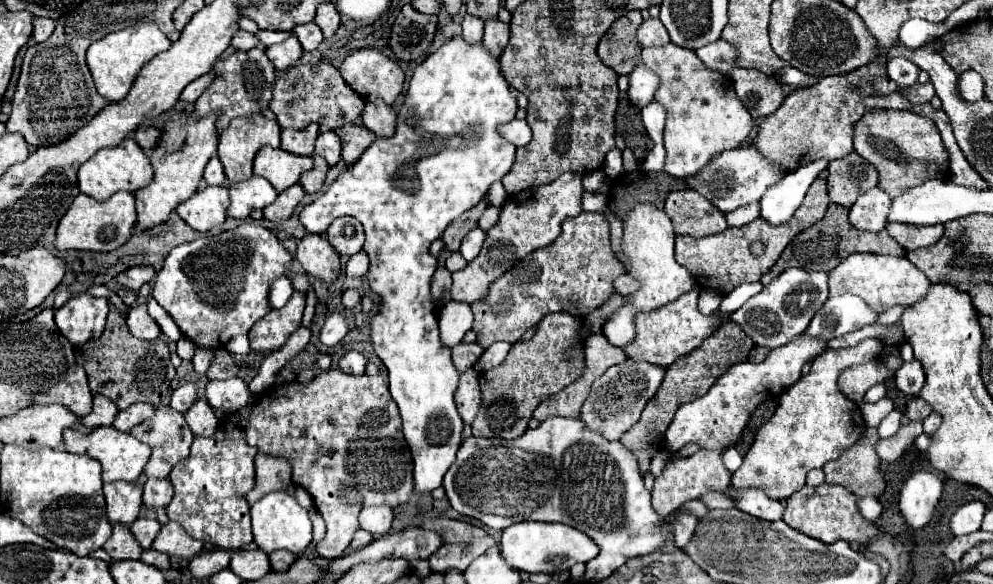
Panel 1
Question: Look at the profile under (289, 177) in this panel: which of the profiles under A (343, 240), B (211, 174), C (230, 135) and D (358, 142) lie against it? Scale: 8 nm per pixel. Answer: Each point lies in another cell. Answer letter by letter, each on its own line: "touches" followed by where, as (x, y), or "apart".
A: apart
B: apart
C: touches (257, 153)
D: apart

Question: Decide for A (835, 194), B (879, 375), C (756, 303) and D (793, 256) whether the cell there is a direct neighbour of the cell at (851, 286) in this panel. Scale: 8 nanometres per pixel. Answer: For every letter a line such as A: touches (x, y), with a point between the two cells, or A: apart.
A: apart
B: apart
C: touches (828, 284)
D: touches (864, 252)

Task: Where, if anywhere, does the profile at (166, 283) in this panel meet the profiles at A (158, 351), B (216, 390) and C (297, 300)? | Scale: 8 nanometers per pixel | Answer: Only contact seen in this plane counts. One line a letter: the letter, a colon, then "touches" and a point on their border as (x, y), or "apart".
A: apart
B: apart
C: touches (259, 320)

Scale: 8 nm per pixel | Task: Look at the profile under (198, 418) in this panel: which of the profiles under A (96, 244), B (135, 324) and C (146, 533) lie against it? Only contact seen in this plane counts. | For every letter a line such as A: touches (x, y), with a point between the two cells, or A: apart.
A: apart
B: apart
C: apart

